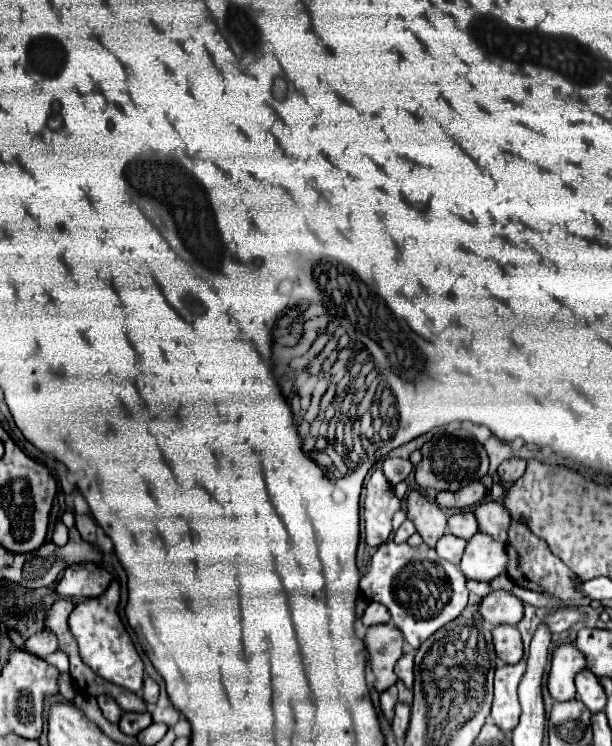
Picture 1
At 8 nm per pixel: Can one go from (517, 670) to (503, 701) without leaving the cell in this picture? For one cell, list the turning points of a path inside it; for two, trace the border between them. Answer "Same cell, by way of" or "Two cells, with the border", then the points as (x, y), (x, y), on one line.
Same cell, by way of (512, 694), (509, 699)

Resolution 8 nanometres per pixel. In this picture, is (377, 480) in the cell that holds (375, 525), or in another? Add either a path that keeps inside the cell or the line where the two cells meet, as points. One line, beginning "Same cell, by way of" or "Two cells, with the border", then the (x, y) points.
Same cell, by way of (370, 501)

